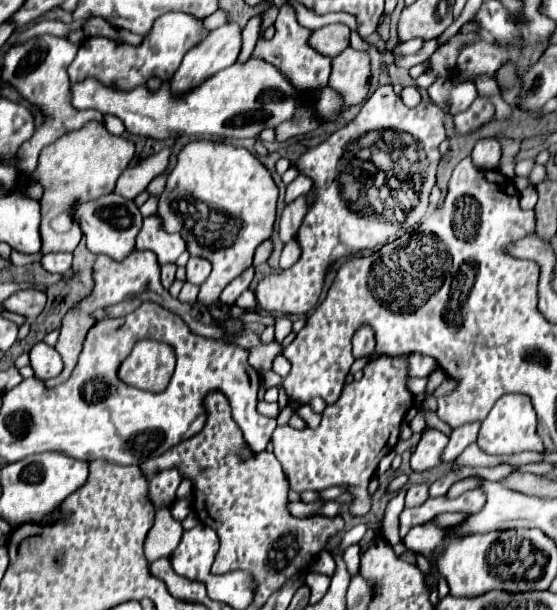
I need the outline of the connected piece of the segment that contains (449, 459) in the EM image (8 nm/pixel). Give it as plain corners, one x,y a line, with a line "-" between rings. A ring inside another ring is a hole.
473,421
473,423
465,423
453,431
449,445
445,447
445,453
443,453
443,463
453,463
463,453
463,449
477,439
479,425
481,425
479,421

